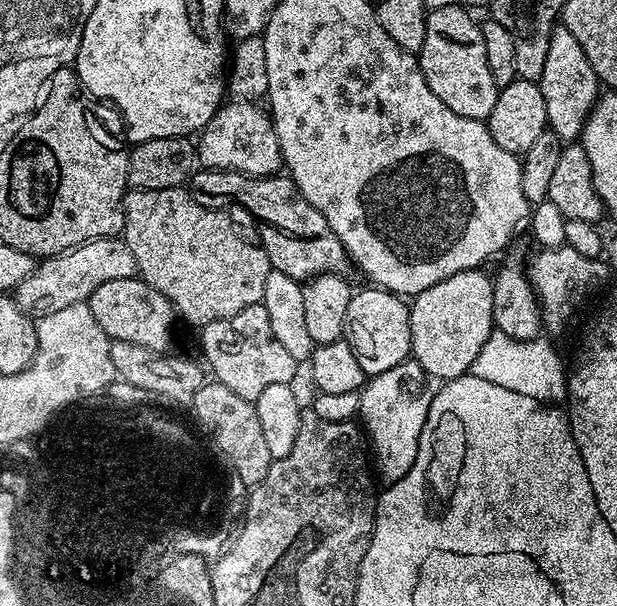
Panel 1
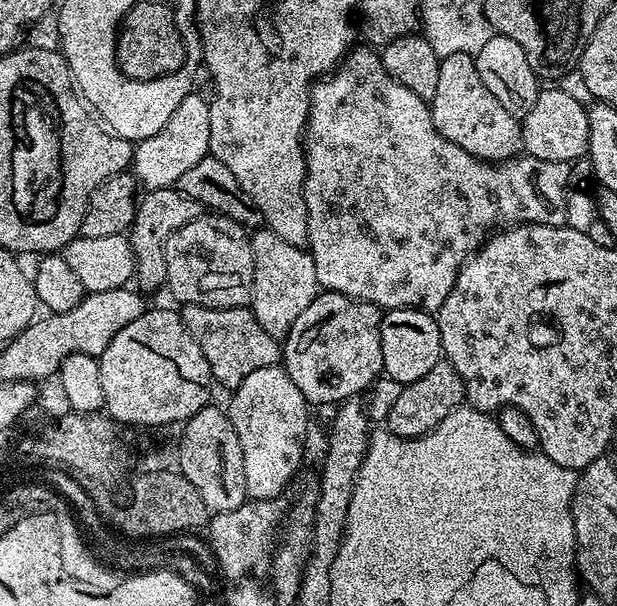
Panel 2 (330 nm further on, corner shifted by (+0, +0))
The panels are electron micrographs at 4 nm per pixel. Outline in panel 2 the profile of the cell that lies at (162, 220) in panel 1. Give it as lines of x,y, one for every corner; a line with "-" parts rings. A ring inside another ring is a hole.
201,214
198,218
194,218
190,222
186,222
186,226
182,226
178,230
174,230
174,234
170,234
170,238
166,242
166,288
172,291
172,296
177,300
177,305
197,304
203,308
242,308
245,307
252,299
252,279
254,278
254,257
252,257
252,237
249,229
244,225
234,222
223,214

